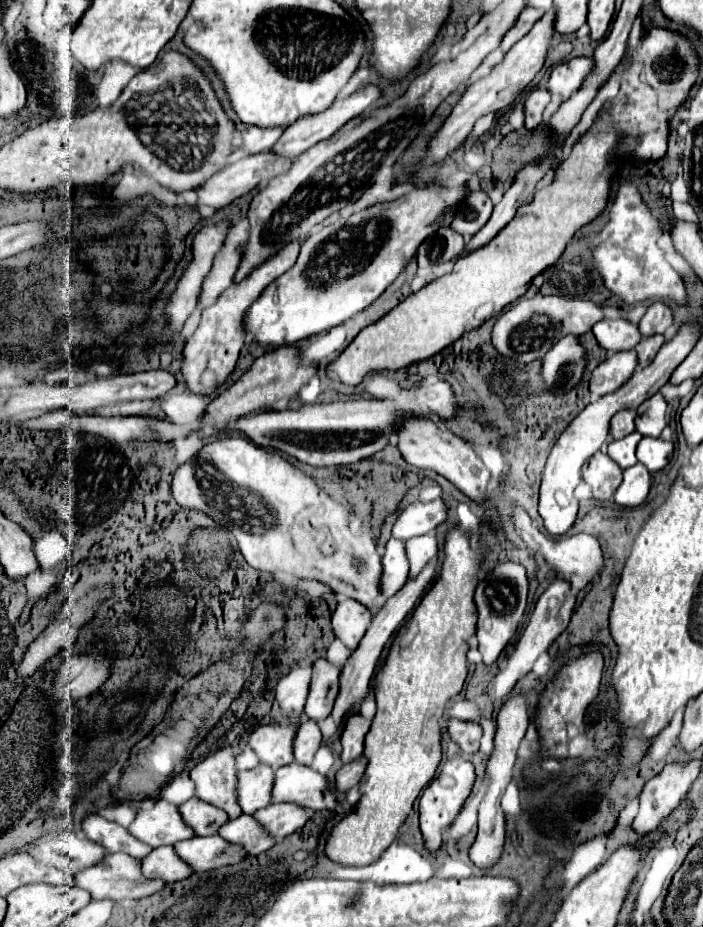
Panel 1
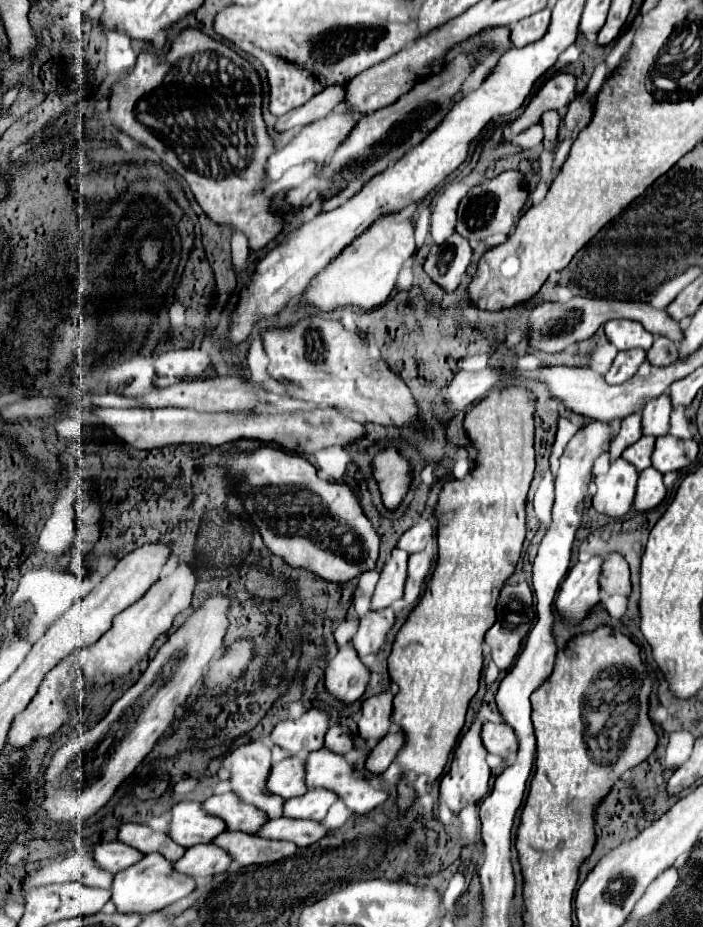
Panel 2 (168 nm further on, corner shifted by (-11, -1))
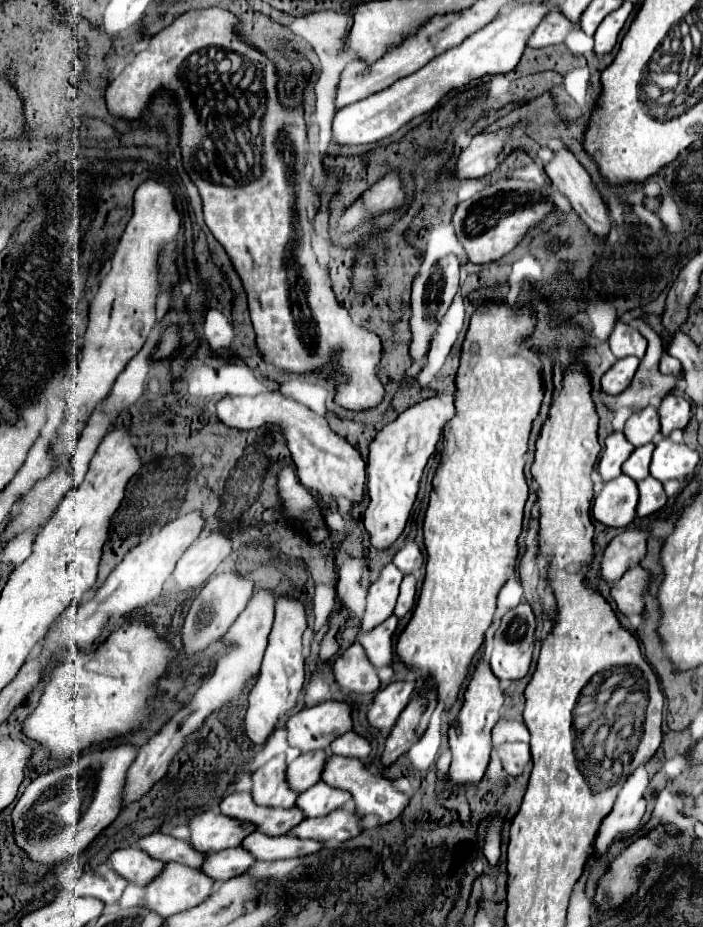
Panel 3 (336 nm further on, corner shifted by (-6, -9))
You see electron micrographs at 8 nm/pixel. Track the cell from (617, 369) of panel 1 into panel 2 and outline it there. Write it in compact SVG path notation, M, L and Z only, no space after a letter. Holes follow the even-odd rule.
M643 349L619 351L611 369L605 373L605 381L609 385L621 385L623 381L631 379L637 373L637 369L641 367L643 361L645 361L645 351Z

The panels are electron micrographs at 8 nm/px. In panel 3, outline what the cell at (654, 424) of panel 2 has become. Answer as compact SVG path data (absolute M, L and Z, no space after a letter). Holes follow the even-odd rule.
M646 407L642 411L636 411L624 425L624 435L634 447L642 447L650 441L660 431L660 421L658 421L658 411L654 407Z

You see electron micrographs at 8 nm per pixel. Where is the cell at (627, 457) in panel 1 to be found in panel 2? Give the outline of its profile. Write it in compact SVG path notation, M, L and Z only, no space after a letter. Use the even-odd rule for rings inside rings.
M641 437L637 443L629 445L623 451L623 459L633 463L637 471L643 471L647 467L651 467L651 453L653 453L653 445L655 445L655 437Z

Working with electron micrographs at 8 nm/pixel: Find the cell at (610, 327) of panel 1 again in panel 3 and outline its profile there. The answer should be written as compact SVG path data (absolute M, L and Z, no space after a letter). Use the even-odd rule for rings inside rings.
M618 323L608 341L610 341L612 353L618 359L628 357L628 355L642 359L646 353L646 339L640 335L638 329L634 329L632 325L626 325L626 323Z

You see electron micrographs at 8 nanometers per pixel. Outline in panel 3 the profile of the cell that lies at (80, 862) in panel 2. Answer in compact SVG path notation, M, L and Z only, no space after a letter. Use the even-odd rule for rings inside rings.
M100 865L94 871L86 871L82 873L72 887L72 893L76 895L88 895L88 897L96 897L106 905L114 905L120 901L120 895L124 891L124 887L128 885L128 881L124 877L120 877L110 865Z

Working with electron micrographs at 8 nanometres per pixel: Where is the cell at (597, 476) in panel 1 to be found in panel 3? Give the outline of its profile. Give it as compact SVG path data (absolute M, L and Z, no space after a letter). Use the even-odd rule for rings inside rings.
M620 475L614 481L608 481L604 485L604 491L596 495L592 515L606 527L628 527L636 517L636 505L638 505L636 483L630 477Z

